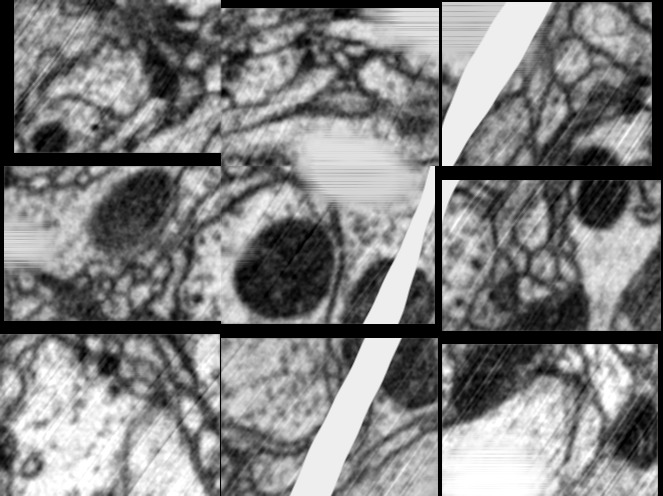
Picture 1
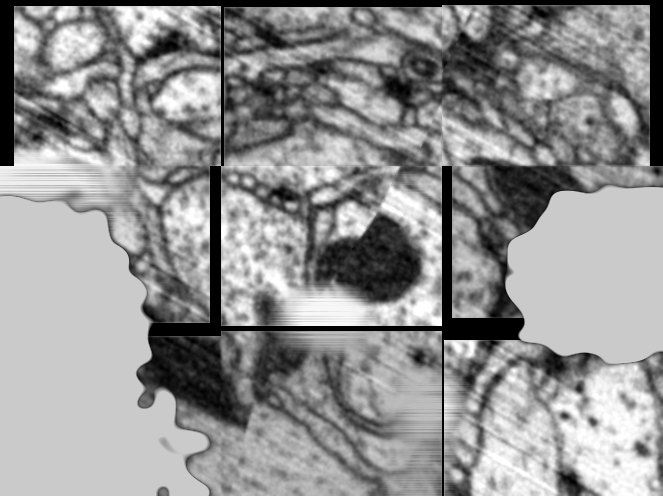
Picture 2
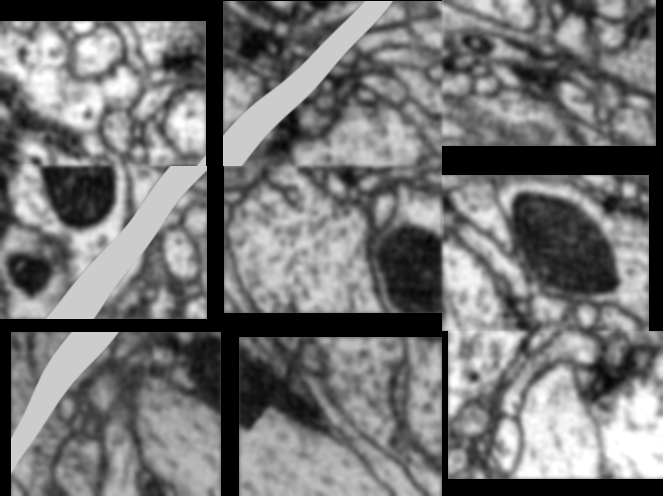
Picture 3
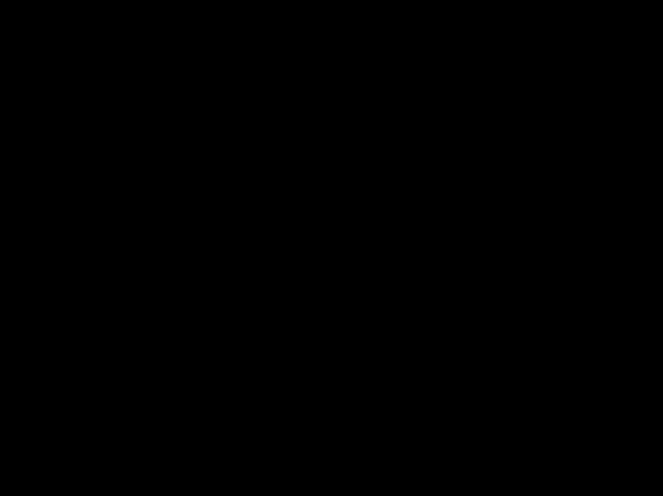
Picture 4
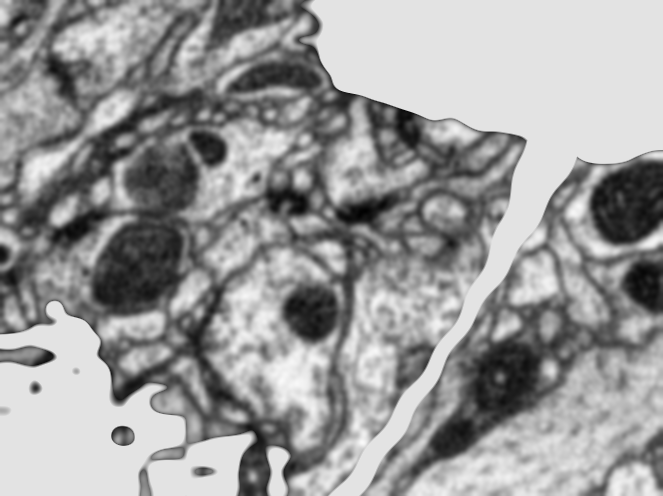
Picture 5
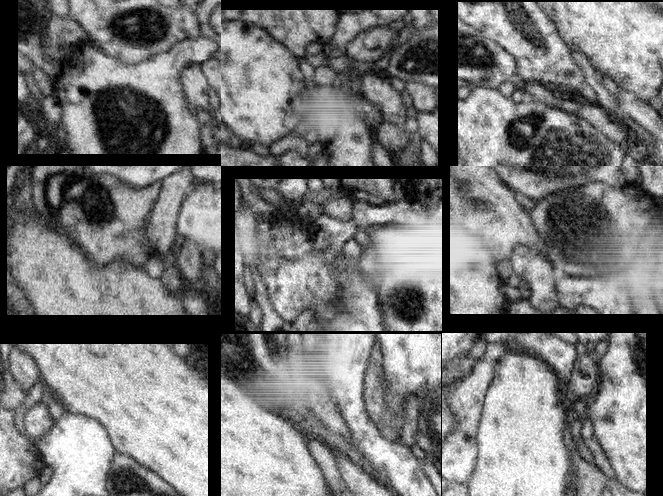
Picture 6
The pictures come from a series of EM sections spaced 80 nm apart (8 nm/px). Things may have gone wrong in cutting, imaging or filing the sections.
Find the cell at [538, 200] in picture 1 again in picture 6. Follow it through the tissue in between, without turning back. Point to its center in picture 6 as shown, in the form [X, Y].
[208, 218]

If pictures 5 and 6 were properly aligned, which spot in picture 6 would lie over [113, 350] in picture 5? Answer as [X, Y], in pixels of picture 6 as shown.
[575, 338]

